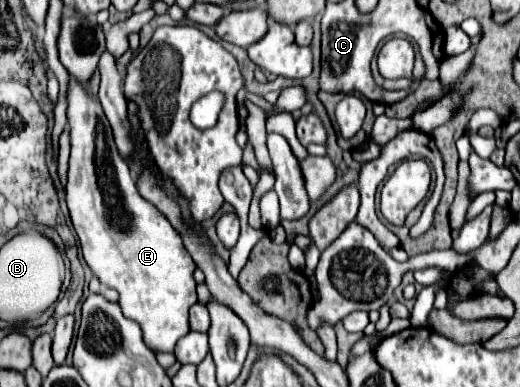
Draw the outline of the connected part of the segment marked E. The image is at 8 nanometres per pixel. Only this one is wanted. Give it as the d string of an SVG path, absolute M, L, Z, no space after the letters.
M70 80L68 90L68 126L72 152L66 184L66 202L82 246L84 260L104 286L114 288L120 294L118 304L122 306L126 318L140 324L146 346L152 352L174 354L176 342L190 332L188 310L196 302L196 282L192 276L196 264L168 218L152 202L140 196L136 180L132 178L124 156L116 148L112 128L100 108L100 102L74 80Z

